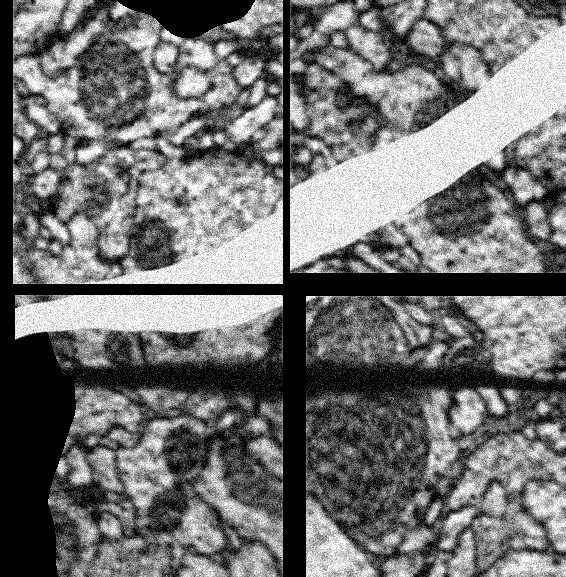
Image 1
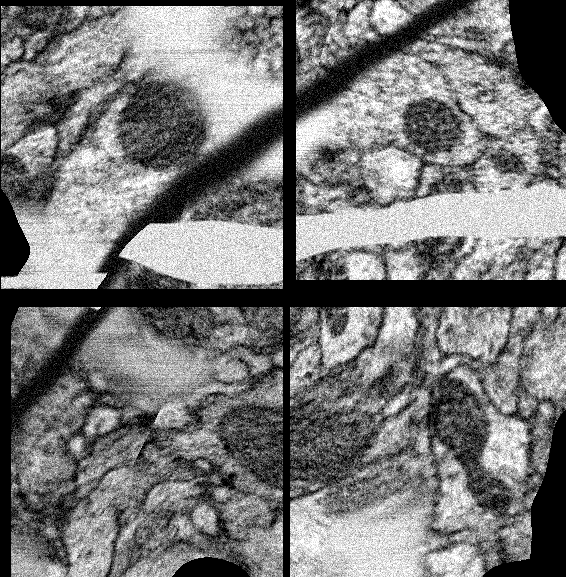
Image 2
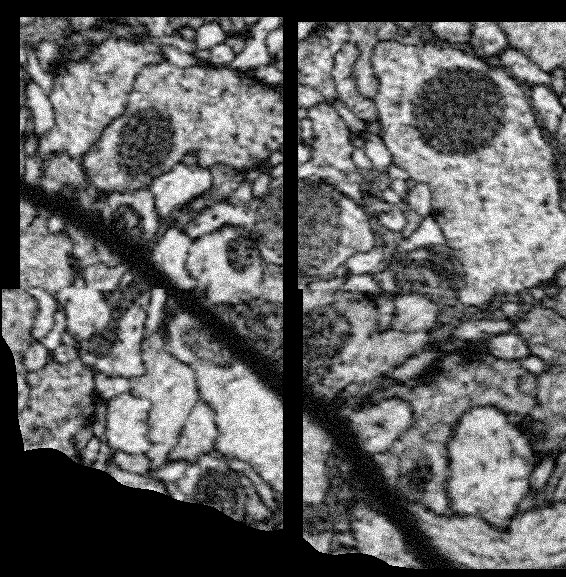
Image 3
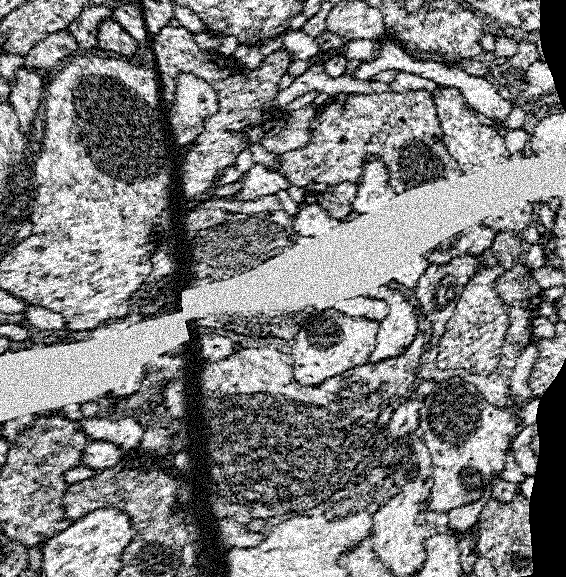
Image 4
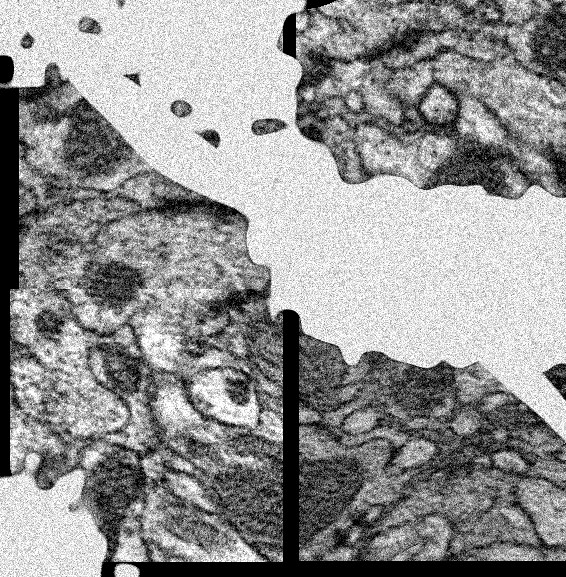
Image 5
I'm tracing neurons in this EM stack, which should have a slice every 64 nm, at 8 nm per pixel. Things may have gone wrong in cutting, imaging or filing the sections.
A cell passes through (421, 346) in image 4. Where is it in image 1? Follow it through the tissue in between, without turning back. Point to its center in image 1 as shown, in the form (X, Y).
(374, 441)

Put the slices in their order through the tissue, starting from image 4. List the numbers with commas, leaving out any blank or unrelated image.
4, 3, 2, 5, 1

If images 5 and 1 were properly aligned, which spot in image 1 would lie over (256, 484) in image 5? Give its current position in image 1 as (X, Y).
(333, 421)

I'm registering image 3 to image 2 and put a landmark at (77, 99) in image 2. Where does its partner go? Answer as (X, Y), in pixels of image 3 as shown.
(547, 82)

